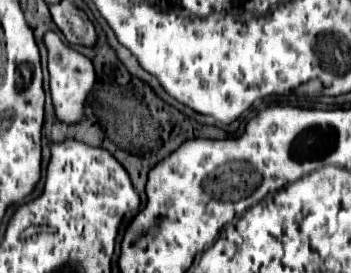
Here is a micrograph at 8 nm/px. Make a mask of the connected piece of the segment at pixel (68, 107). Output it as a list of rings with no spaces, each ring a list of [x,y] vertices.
[[[46,32],[44,34],[44,46],[48,48],[48,72],[50,72],[50,92],[52,92],[52,102],[54,110],[60,122],[64,124],[78,124],[84,120],[84,110],[86,110],[86,100],[92,94],[92,88],[96,84],[96,72],[92,62],[70,48],[56,32]]]

